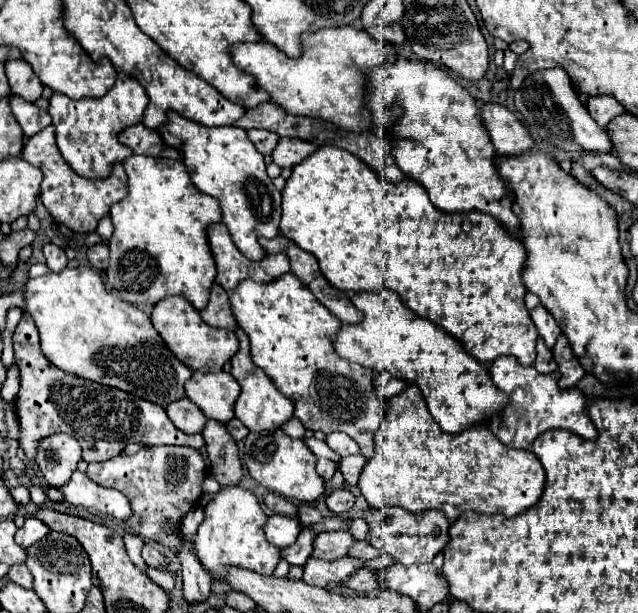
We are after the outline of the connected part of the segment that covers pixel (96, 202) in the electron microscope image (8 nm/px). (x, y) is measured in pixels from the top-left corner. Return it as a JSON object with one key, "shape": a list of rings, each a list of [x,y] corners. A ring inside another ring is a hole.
{"shape":[[[53,125],[45,127],[37,135],[29,137],[27,145],[23,147],[21,157],[43,171],[41,201],[47,207],[47,211],[53,215],[53,219],[67,225],[71,231],[79,231],[79,233],[95,231],[99,219],[109,213],[111,205],[121,201],[127,195],[127,187],[125,187],[127,175],[125,175],[121,163],[113,163],[111,165],[111,175],[105,177],[105,179],[85,179],[85,177],[77,175],[65,163],[65,159],[61,157],[59,149],[55,145],[55,127]]]}

